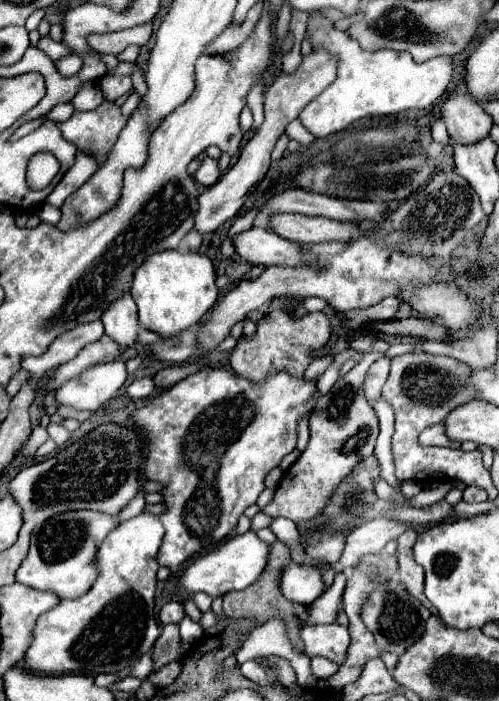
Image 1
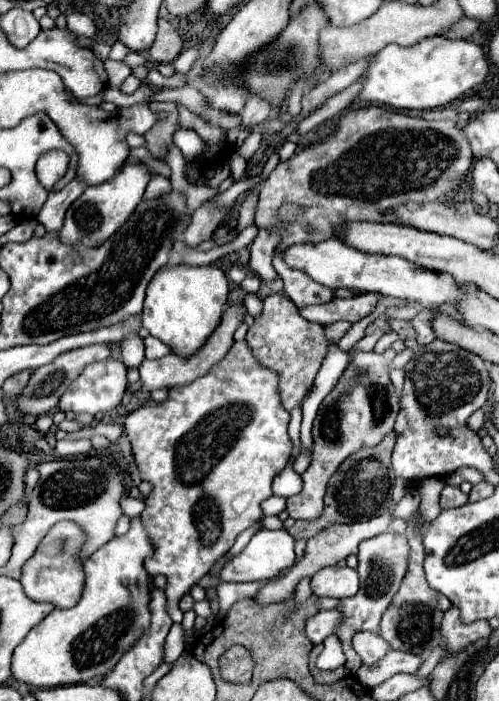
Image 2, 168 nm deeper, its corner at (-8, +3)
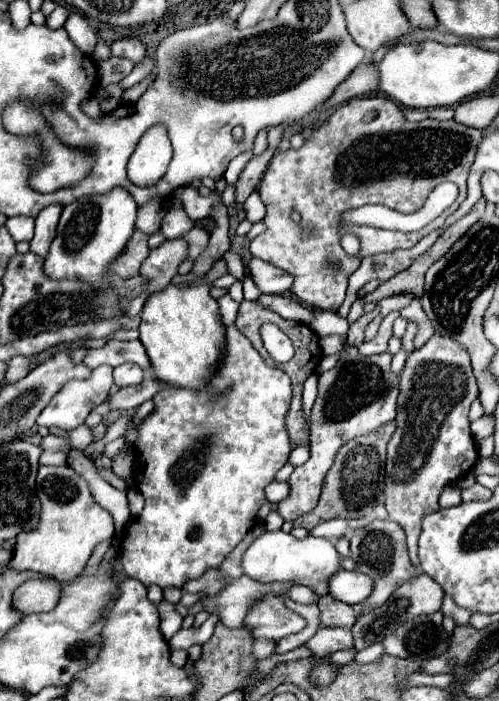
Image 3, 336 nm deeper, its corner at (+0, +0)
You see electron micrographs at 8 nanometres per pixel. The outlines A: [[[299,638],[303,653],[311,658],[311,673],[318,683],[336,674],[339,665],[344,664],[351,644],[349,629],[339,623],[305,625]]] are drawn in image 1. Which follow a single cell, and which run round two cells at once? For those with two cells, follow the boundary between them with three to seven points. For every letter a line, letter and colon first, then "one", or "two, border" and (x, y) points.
A: two, border (311, 659), (316, 655), (321, 655), (331, 659), (338, 665)

